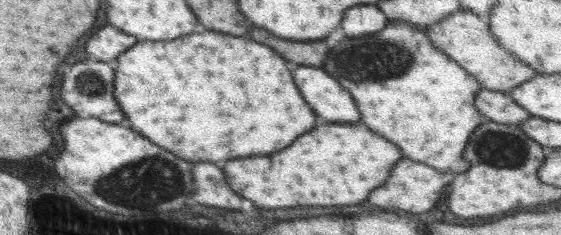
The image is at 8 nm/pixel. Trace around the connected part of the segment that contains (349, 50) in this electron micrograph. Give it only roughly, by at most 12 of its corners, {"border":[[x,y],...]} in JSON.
{"border":[[424,27],[330,49],[324,71],[404,157],[464,173],[476,77]]}

